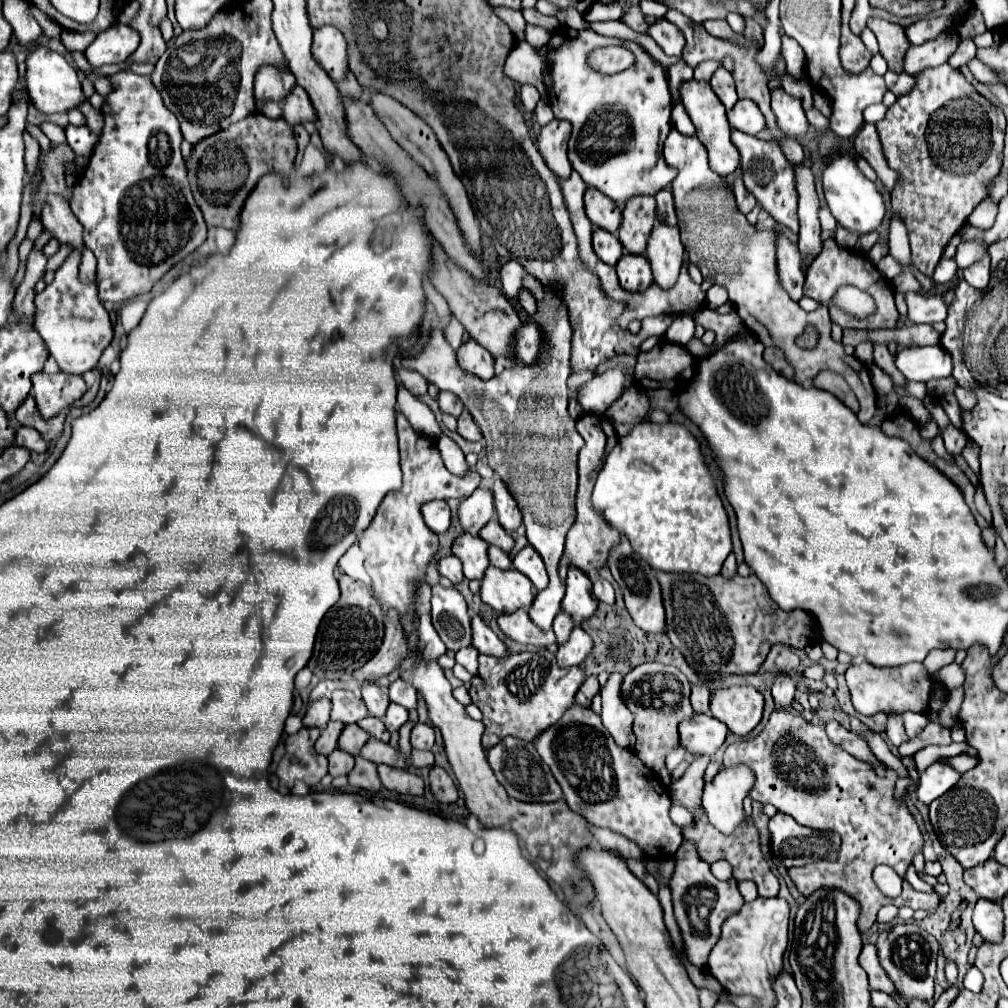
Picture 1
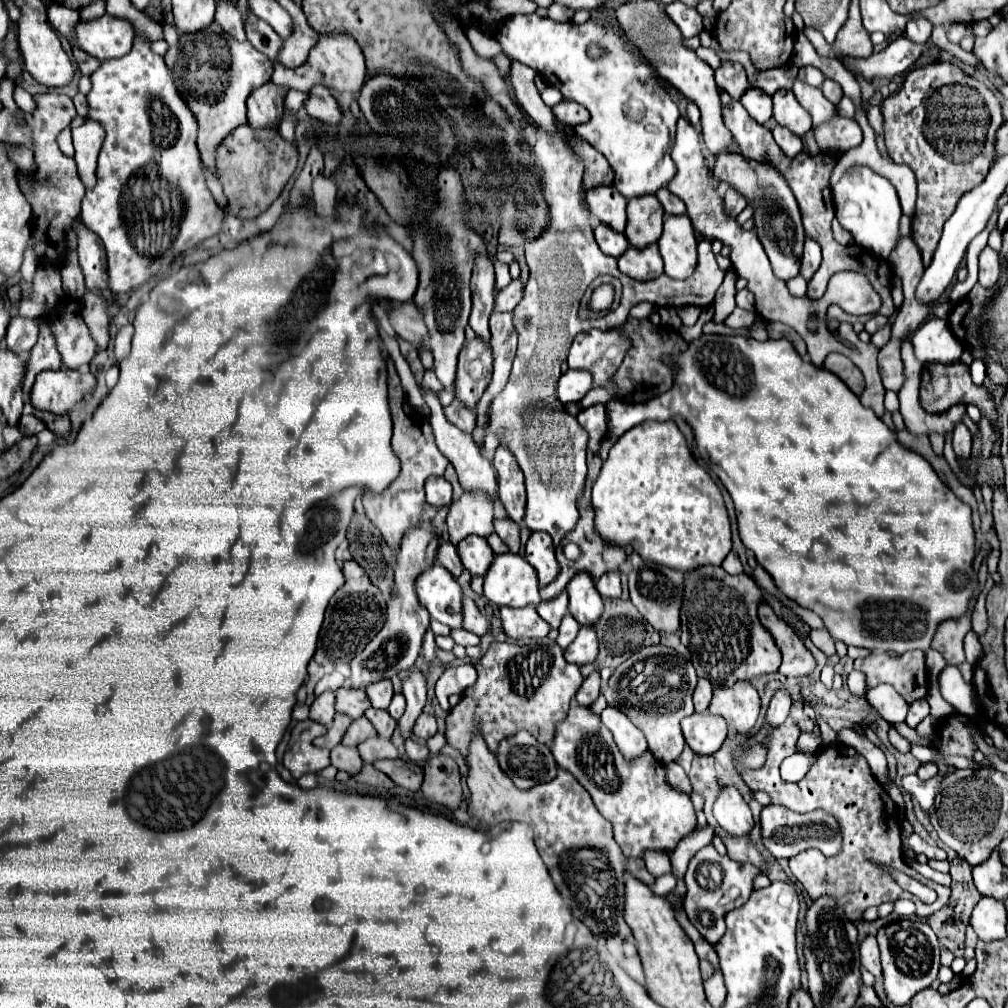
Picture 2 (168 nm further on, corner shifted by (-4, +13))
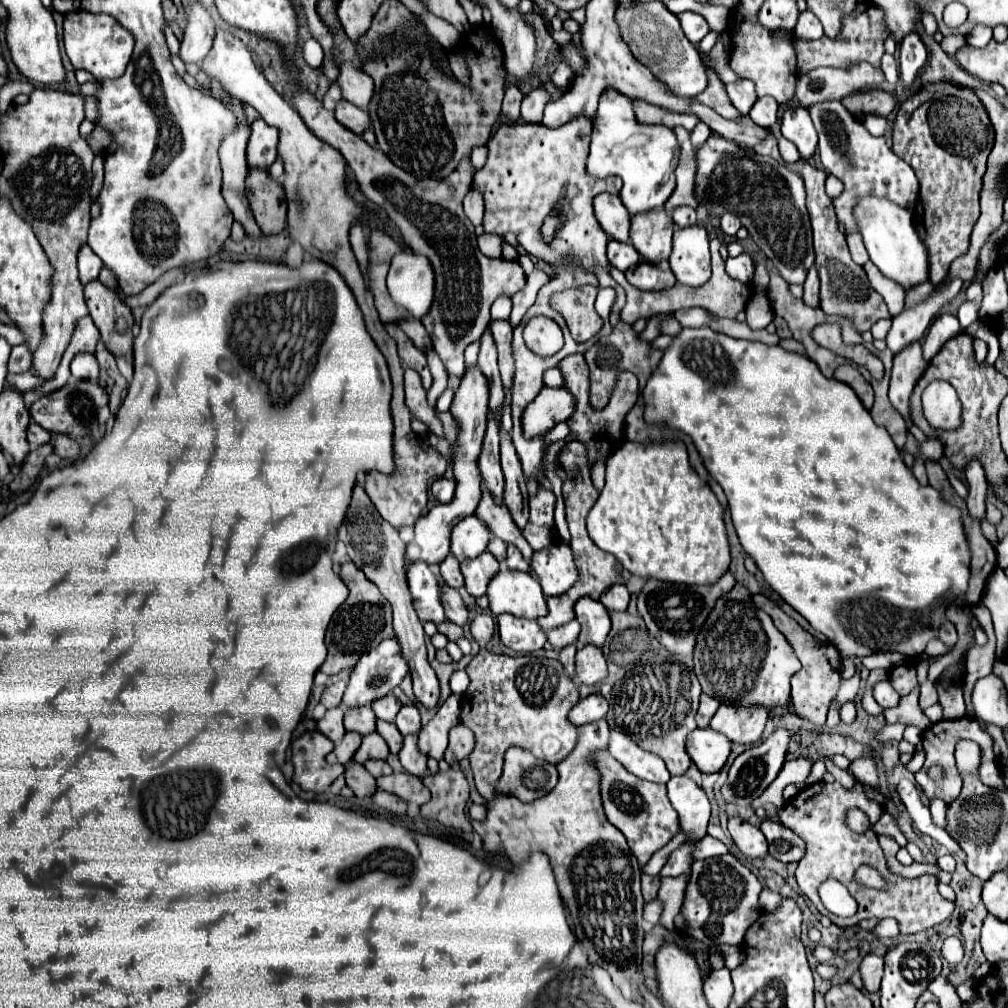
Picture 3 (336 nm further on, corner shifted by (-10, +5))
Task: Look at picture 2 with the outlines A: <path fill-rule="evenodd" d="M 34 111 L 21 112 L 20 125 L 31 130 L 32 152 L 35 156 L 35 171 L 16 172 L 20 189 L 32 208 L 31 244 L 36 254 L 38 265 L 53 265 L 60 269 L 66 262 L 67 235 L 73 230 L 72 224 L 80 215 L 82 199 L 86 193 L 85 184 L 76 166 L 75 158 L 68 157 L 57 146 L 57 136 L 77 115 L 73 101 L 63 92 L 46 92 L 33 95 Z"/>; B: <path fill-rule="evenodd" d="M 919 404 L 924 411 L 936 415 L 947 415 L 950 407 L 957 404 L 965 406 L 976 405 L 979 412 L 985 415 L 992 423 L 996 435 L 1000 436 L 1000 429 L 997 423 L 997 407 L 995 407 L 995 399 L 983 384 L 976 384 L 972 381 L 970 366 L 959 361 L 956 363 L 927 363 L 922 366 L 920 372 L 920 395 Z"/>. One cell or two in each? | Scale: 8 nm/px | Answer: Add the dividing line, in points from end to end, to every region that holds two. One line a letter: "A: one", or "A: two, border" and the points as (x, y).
A: one
B: one

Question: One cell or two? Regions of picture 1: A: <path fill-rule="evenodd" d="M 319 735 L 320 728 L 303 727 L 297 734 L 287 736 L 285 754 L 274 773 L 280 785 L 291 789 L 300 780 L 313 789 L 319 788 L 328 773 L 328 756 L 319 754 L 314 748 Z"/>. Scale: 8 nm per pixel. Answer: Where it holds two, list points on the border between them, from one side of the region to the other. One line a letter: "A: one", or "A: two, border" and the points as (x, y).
A: one

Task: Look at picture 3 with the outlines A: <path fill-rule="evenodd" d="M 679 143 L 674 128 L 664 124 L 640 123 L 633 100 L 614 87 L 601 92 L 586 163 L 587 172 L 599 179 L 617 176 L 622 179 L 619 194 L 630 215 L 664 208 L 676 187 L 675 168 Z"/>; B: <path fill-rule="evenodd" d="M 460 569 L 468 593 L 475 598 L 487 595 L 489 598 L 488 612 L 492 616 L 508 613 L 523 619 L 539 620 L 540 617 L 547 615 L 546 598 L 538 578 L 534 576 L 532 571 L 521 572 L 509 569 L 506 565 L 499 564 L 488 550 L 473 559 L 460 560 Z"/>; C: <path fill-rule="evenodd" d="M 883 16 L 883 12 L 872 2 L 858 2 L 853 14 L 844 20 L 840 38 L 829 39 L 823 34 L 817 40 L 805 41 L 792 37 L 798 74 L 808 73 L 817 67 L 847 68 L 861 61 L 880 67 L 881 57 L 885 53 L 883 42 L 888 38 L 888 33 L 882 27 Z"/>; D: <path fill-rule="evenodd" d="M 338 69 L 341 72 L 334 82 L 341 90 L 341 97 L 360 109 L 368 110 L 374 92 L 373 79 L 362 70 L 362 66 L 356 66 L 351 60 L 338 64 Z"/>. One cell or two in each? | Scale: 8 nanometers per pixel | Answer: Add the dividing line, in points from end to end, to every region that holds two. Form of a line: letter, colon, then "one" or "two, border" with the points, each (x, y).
A: one
B: two, border (501, 565), (499, 570), (490, 579), (486, 594)
C: one
D: one

